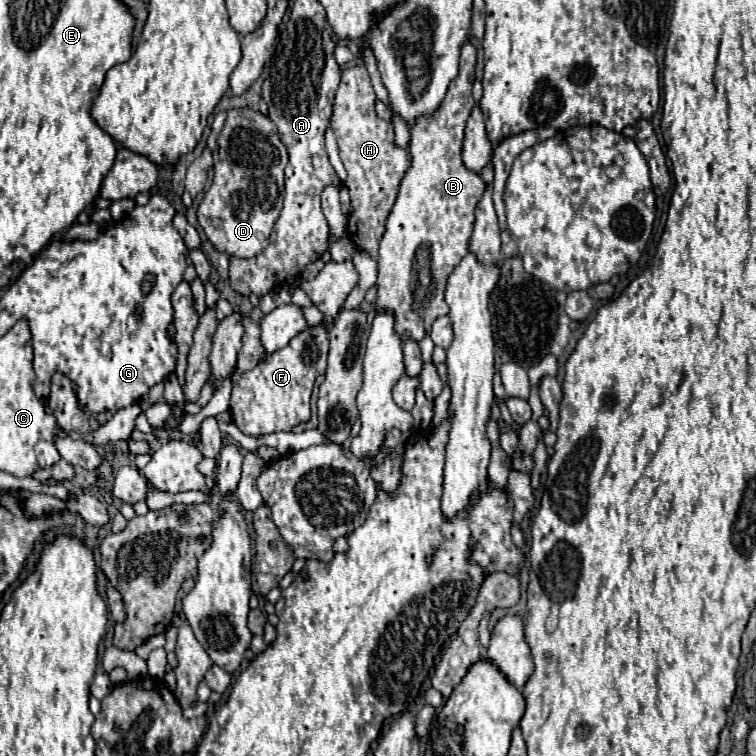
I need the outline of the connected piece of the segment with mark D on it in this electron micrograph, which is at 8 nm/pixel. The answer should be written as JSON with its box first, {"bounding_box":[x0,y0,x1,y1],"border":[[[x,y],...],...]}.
{"bounding_box":[196,108,288,258],"border":[[[252,108],[228,110],[224,128],[218,136],[214,178],[196,212],[198,224],[204,228],[208,240],[212,242],[212,246],[218,252],[224,252],[224,254],[236,256],[236,258],[254,258],[268,246],[268,236],[282,210],[286,164],[288,164],[286,146],[284,146],[284,142],[280,142],[276,124],[268,116],[264,116],[262,112],[252,110]]]}

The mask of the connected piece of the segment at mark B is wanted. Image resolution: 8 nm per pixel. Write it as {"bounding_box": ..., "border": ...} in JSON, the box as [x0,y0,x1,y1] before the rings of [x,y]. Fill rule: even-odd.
{"bounding_box":[376,42,484,340],"border":[[[464,42],[460,52],[460,72],[450,82],[444,102],[436,108],[432,118],[420,118],[416,126],[410,126],[410,168],[406,170],[400,192],[394,208],[390,210],[386,232],[380,242],[378,254],[378,298],[376,308],[388,308],[396,316],[396,332],[402,338],[422,340],[426,330],[438,316],[448,314],[448,306],[444,302],[444,288],[450,272],[458,266],[458,262],[468,252],[468,240],[472,236],[474,226],[474,210],[478,200],[484,194],[484,180],[480,174],[472,174],[462,162],[462,142],[464,142],[464,126],[470,116],[472,106],[476,104],[472,98],[472,82],[474,82],[474,66],[476,66],[476,48],[470,42]]]}

